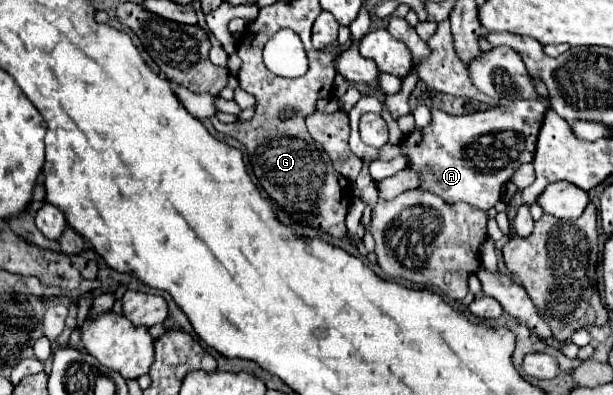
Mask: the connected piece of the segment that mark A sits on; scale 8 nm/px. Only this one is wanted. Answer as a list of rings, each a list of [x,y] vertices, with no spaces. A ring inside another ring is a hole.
[[[362,95],[358,99],[358,103],[352,107],[349,112],[350,133],[348,144],[350,149],[362,157],[362,159],[392,159],[398,157],[398,153],[406,153],[406,163],[408,169],[420,171],[420,187],[428,189],[430,193],[436,193],[438,197],[442,197],[448,203],[456,203],[456,201],[464,201],[472,207],[478,207],[482,211],[488,211],[490,207],[494,207],[498,201],[502,201],[502,185],[506,185],[512,177],[512,173],[524,165],[530,163],[534,157],[534,149],[536,149],[536,137],[538,137],[538,129],[542,123],[542,113],[546,113],[548,105],[542,105],[538,101],[522,101],[522,103],[504,103],[500,107],[494,107],[490,111],[484,113],[470,113],[470,115],[450,115],[442,109],[432,109],[432,121],[428,127],[416,127],[412,133],[408,133],[400,143],[392,145],[388,143],[386,147],[378,149],[370,149],[368,145],[364,145],[360,141],[359,121],[360,117],[368,111],[372,113],[380,113],[382,111],[382,103],[372,97],[372,95]],[[500,131],[514,131],[516,135],[492,135],[492,133],[500,133]]]

